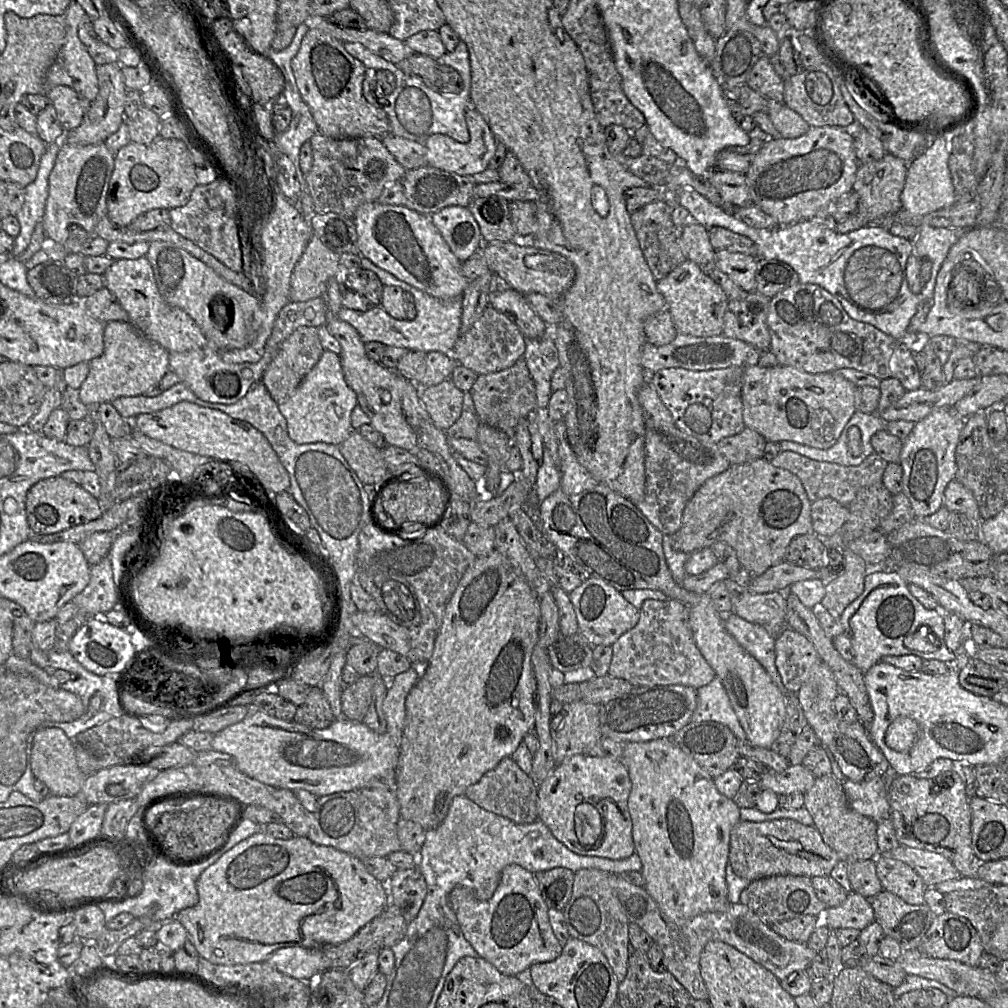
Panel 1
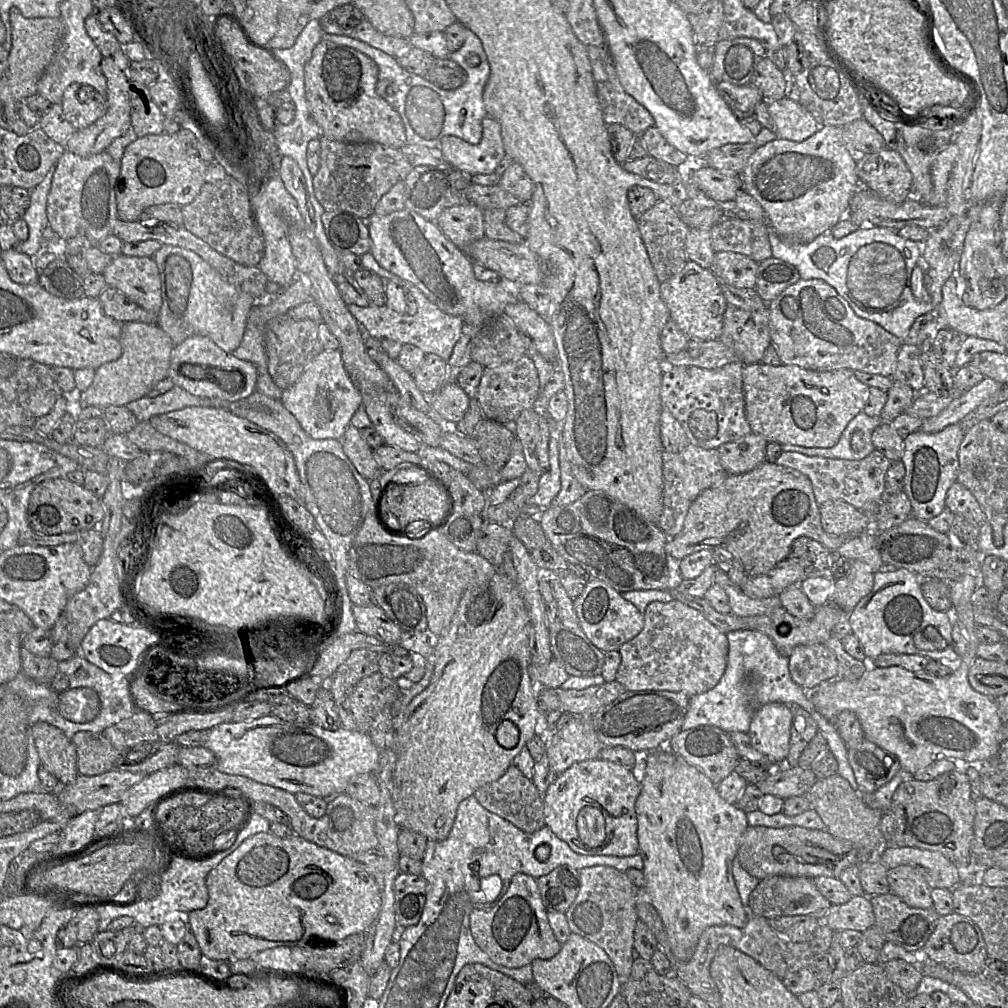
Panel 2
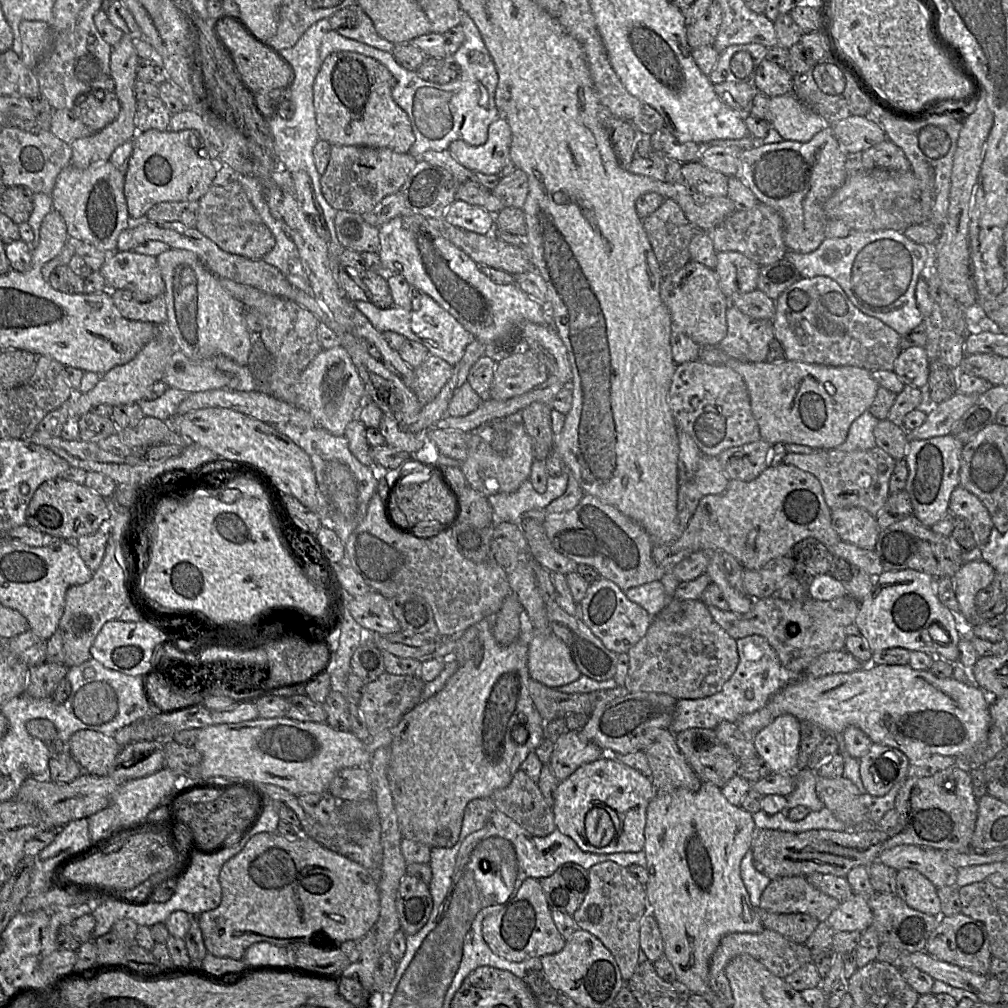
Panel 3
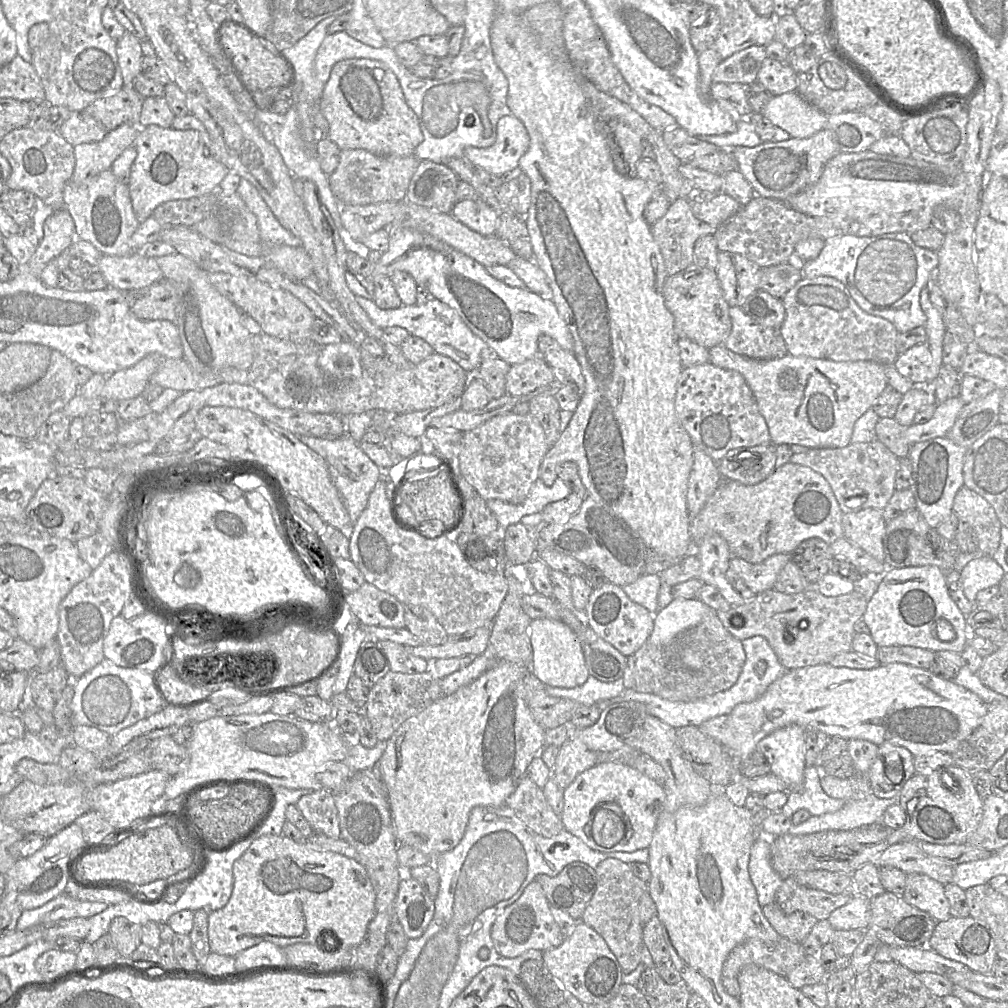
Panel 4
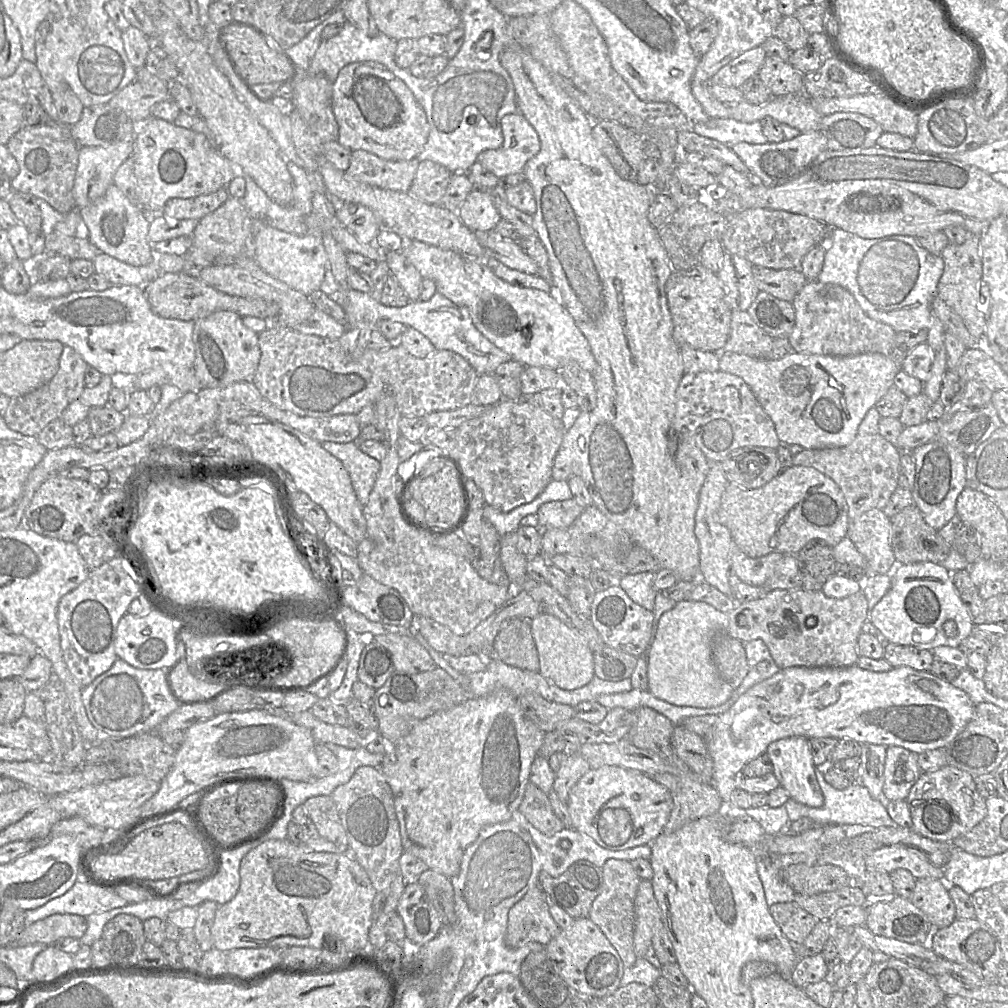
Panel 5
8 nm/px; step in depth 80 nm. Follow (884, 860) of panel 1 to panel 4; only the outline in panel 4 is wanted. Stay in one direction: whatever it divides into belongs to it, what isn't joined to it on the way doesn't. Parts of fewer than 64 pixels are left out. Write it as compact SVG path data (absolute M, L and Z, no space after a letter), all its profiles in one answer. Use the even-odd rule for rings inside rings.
M911 873L906 876L902 897L908 904L926 912L936 922L945 921L951 915L944 886L924 874Z

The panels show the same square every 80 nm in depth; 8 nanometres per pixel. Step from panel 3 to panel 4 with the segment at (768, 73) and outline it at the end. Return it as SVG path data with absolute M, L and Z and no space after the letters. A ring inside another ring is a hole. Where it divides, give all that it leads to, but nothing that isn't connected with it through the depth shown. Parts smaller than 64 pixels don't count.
M766 57L758 72L757 80L771 95L781 95L796 91L798 73L788 64Z

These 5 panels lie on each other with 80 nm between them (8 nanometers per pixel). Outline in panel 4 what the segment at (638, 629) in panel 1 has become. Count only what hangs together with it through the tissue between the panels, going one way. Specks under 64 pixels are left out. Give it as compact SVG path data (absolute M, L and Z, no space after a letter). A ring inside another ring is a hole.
M709 610L698 625L681 632L662 645L652 645L648 641L643 644L632 655L635 665L633 690L656 695L659 688L667 687L687 695L691 700L696 700L731 688L741 673L746 655L741 641L726 630L715 612Z

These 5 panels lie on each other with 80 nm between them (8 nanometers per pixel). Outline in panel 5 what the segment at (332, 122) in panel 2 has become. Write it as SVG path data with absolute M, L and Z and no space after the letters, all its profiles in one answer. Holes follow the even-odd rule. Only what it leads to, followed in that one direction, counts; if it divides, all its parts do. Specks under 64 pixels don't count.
M376 61L343 67L333 83L332 109L339 127L337 142L351 151L363 150L391 161L417 158L427 143L427 116L407 85Z

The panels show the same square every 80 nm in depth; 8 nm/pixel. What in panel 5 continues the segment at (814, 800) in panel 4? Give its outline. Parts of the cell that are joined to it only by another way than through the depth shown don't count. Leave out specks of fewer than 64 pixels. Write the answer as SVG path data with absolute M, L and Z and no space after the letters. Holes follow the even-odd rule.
M816 769L815 775L824 797L821 807L815 808L799 803L792 798L784 804L790 822L807 817L814 825L844 825L861 824L873 827L897 826L889 816L886 809L886 801L879 801L870 795L869 791L859 782L852 782L847 788L838 790L828 784L824 779L821 769Z

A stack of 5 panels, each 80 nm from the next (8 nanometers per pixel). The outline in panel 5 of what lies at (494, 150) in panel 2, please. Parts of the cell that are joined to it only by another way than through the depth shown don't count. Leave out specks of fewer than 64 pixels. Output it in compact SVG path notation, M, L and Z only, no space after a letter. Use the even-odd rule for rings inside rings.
M521 113L505 115L501 121L501 128L503 144L497 149L482 151L477 158L477 162L499 178L522 172L528 160L534 157L541 147L536 130Z

